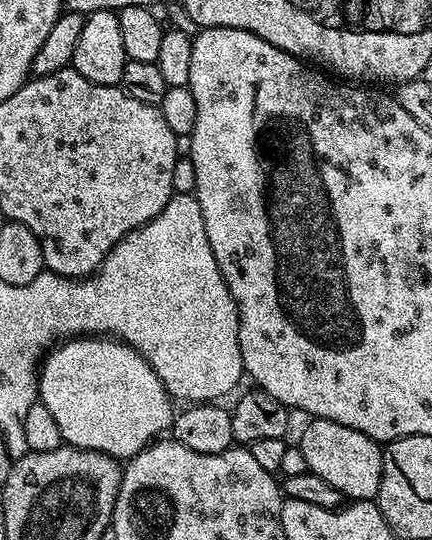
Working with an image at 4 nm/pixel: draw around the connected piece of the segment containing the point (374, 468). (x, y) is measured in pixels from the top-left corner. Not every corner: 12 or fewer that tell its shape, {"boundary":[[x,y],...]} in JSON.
{"boundary":[[309,421],[296,440],[307,469],[343,497],[374,500],[379,441]]}

